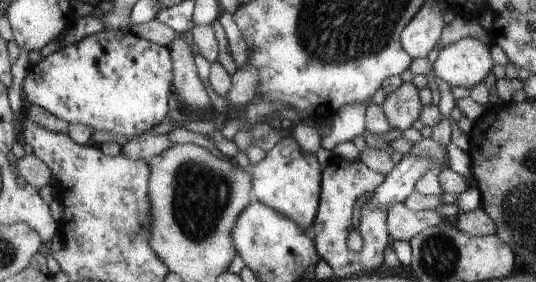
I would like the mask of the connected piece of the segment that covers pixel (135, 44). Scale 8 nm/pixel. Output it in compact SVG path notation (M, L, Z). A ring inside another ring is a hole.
M104 29L42 57L29 67L22 82L22 90L29 104L40 106L59 120L83 124L93 130L105 130L112 135L123 134L129 138L148 131L165 118L172 76L167 47L137 38L130 30L122 32Z

